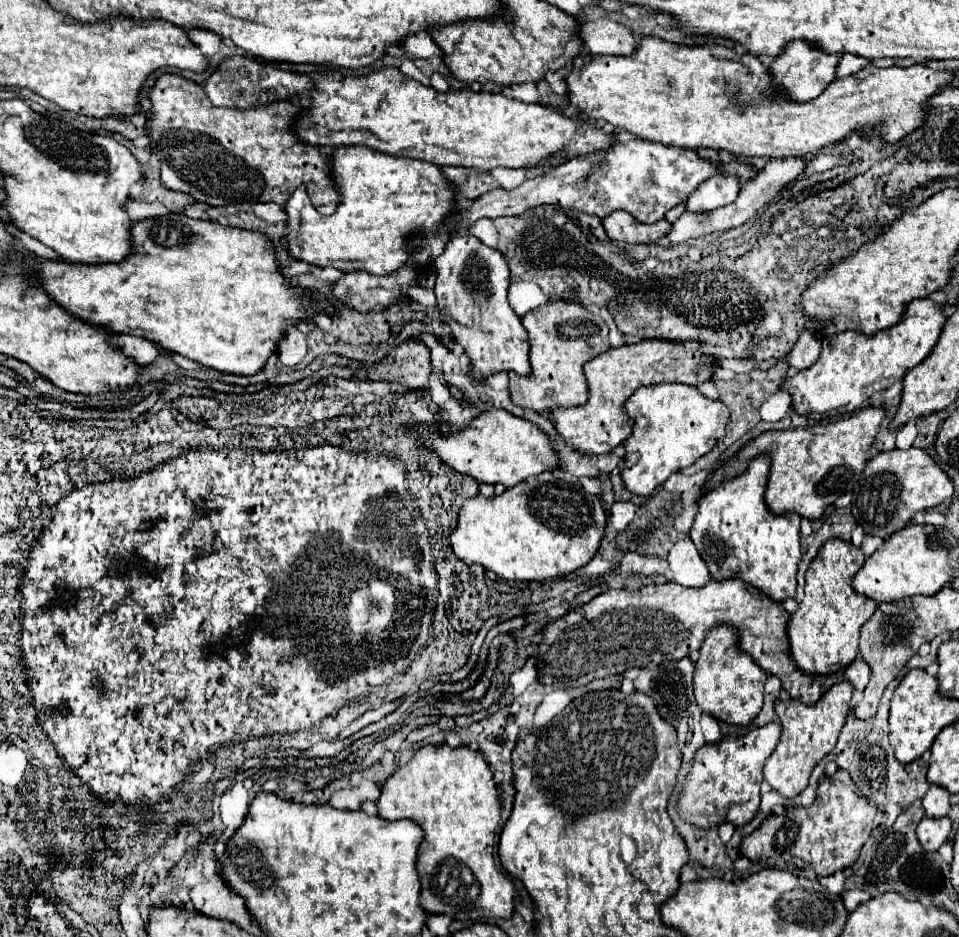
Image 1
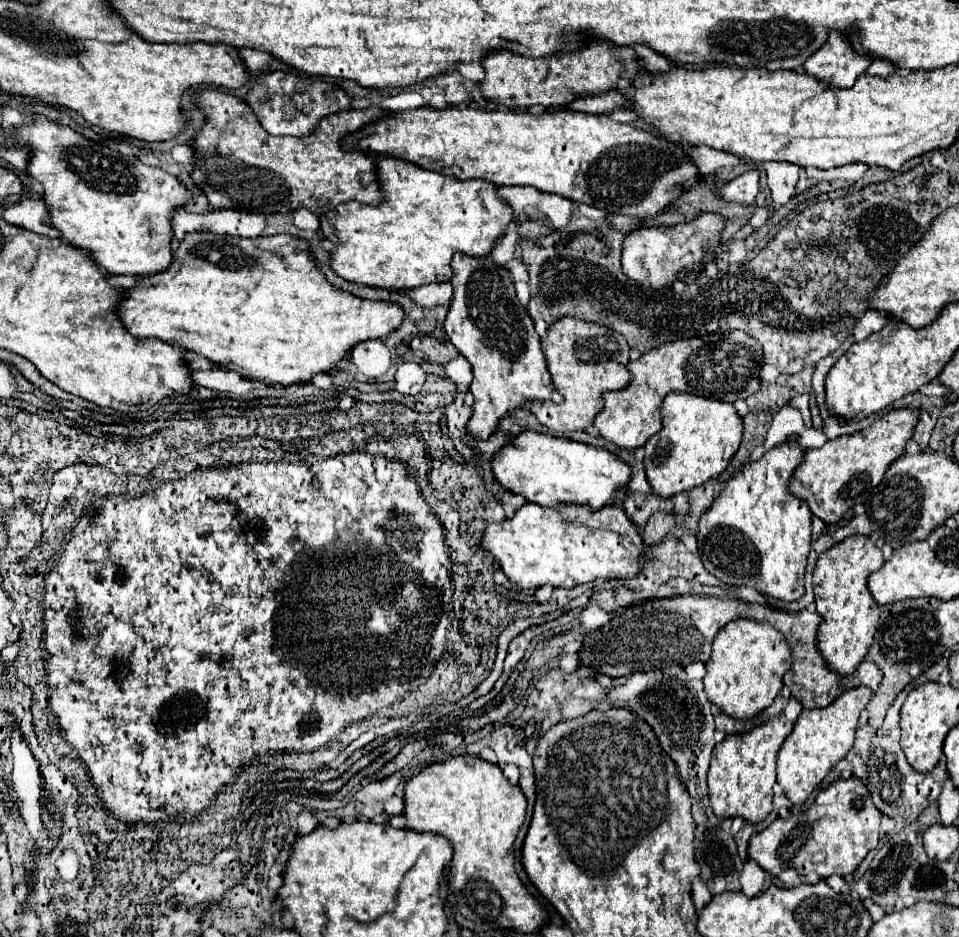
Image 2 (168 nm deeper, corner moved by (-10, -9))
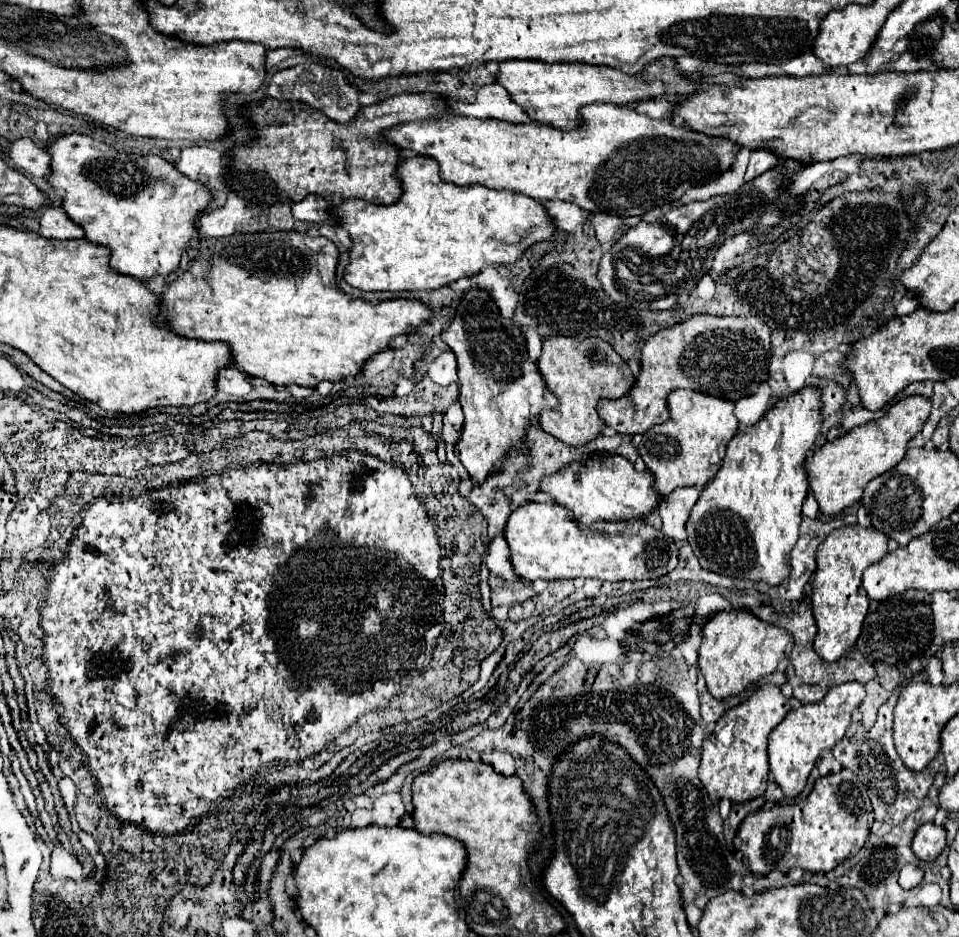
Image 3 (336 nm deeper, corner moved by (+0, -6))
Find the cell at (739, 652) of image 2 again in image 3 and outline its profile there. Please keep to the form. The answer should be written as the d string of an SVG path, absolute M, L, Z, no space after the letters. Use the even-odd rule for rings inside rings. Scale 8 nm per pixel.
M746 606L716 612L702 630L700 644L700 672L706 678L708 690L714 698L722 700L742 692L746 686L756 684L762 676L772 674L780 660L790 658L792 636L772 624L762 622Z

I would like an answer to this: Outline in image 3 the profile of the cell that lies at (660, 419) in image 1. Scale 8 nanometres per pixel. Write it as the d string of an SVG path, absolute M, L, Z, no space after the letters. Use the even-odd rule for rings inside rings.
M674 390L668 396L668 406L670 420L644 432L638 454L654 474L654 486L660 494L670 494L682 486L706 486L722 466L726 444L738 432L734 404L694 390ZM712 454L716 454L716 464L710 464Z

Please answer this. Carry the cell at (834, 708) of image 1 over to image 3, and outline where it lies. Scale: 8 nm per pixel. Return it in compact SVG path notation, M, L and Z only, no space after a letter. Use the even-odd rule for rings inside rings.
M846 682L846 684L834 686L828 690L822 702L790 710L786 718L770 732L770 746L768 746L770 770L774 774L774 780L778 782L778 786L788 798L798 796L804 790L810 770L814 768L820 754L824 750L830 750L838 740L842 740L850 724L852 712L862 704L864 696L866 696L866 690L858 682Z

